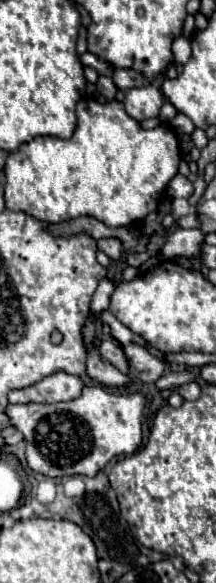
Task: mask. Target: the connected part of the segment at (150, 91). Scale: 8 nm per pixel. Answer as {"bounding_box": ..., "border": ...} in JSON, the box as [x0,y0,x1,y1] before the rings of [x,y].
{"bounding_box":[124,85,164,121],"border":[[[154,85],[130,89],[126,91],[126,97],[124,97],[126,113],[136,121],[158,117],[162,103],[164,103],[164,95]]]}

